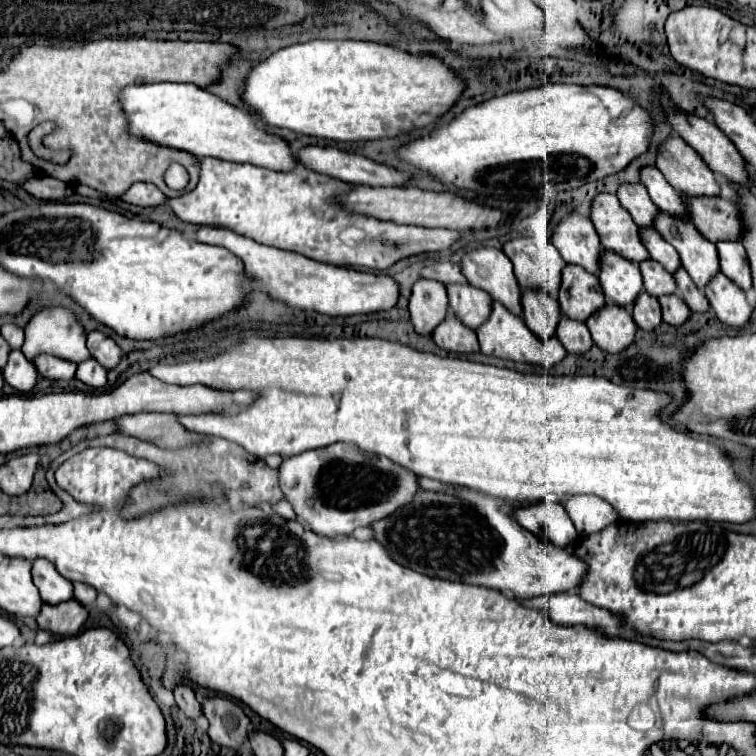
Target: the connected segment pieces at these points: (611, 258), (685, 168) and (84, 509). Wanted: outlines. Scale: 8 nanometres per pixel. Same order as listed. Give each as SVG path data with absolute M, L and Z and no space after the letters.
M604 251L598 277L606 299L618 307L634 305L642 293L642 275L638 263L630 263L612 251Z
M670 139L660 147L656 167L668 179L668 183L688 197L716 197L720 195L720 183L710 167L700 159L686 141Z
M50 475L50 487L52 487L52 491L54 491L54 493L62 499L62 503L64 503L64 509L52 515L52 523L54 523L54 525L60 525L60 523L64 523L64 521L76 519L76 517L86 515L88 511L92 511L92 507L88 507L88 503L78 503L78 501L74 501L70 495L66 495L66 491L60 489L60 487L54 483L52 475Z

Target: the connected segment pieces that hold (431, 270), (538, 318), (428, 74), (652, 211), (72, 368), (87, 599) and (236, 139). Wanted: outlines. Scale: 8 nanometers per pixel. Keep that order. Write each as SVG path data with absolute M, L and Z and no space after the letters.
M444 261L444 263L434 263L430 267L422 269L422 277L424 279L432 279L438 281L442 285L452 285L452 283L468 283L466 277L462 275L462 269L452 263L452 261Z
M524 291L522 293L522 317L532 333L540 339L548 341L556 333L556 325L560 321L560 305L548 293Z
M316 39L280 49L254 67L248 75L242 97L268 125L334 141L372 141L396 137L400 133L410 133L436 123L458 103L464 89L466 81L458 77L440 57L412 55L386 43Z
M622 185L618 191L618 199L622 207L628 209L638 227L654 227L658 207L652 203L644 185Z
M38 355L34 359L34 365L38 373L46 379L64 379L70 381L76 373L76 363L68 363L66 359L54 357L54 355Z
M72 583L72 585L74 585L74 599L76 601L80 601L82 605L90 605L96 601L98 593L90 585L86 585L86 583Z
M144 83L126 87L120 103L128 117L128 131L158 145L188 151L198 157L216 157L234 163L252 163L274 171L296 169L290 143L258 129L252 115L218 95L192 83Z

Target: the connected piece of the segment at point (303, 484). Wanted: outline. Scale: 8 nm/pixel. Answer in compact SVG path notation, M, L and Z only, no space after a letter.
M334 443L332 447L304 451L284 459L280 465L280 489L292 503L298 519L310 523L314 533L346 537L356 527L368 527L376 519L392 515L396 507L412 503L418 491L418 477L412 471L404 471L398 463L390 463L390 459L362 453L352 443Z

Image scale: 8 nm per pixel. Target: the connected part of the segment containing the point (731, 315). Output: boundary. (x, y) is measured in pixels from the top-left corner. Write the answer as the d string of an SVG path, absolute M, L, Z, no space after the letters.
M718 273L708 283L706 297L716 311L716 317L730 327L742 327L754 311L754 307L746 299L746 293L722 273Z

